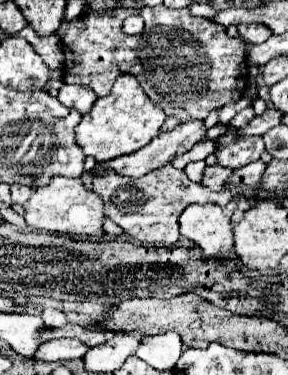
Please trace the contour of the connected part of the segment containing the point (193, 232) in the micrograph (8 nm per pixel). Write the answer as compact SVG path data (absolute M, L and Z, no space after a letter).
M242 197L226 207L220 205L188 205L180 215L180 235L202 249L204 259L228 259L232 251L230 217L238 209Z

